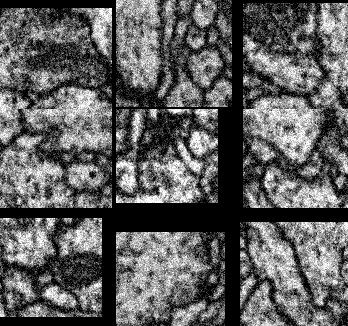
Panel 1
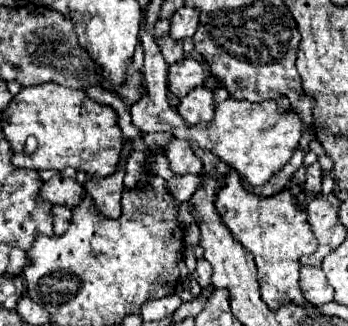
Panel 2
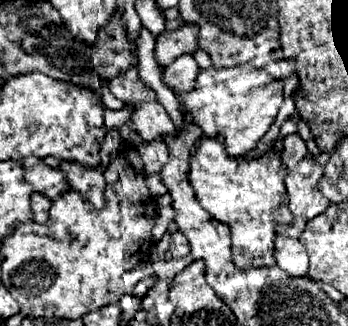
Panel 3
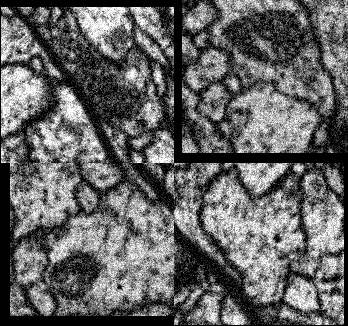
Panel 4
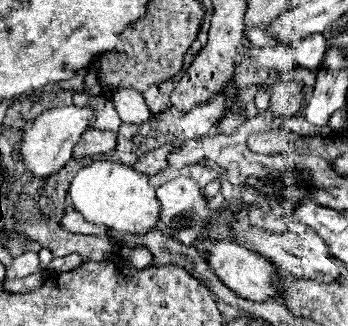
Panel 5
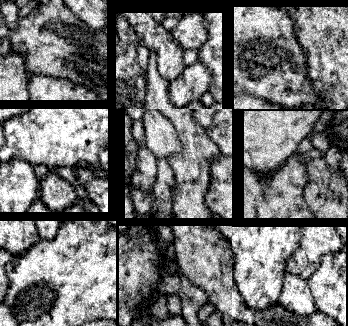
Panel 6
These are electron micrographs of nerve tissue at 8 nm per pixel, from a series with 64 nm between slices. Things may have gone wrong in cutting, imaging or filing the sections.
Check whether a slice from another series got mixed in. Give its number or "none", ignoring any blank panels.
5

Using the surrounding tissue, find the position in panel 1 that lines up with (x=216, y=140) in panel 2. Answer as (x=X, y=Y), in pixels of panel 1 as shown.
(x=256, y=119)

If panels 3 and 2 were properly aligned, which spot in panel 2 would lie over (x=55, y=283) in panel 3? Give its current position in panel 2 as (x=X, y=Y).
(x=78, y=294)

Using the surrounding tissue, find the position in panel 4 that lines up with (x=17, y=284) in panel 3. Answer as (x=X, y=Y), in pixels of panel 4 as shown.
(x=61, y=280)

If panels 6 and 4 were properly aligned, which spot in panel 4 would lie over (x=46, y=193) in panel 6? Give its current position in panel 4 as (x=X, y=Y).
(x=93, y=177)

